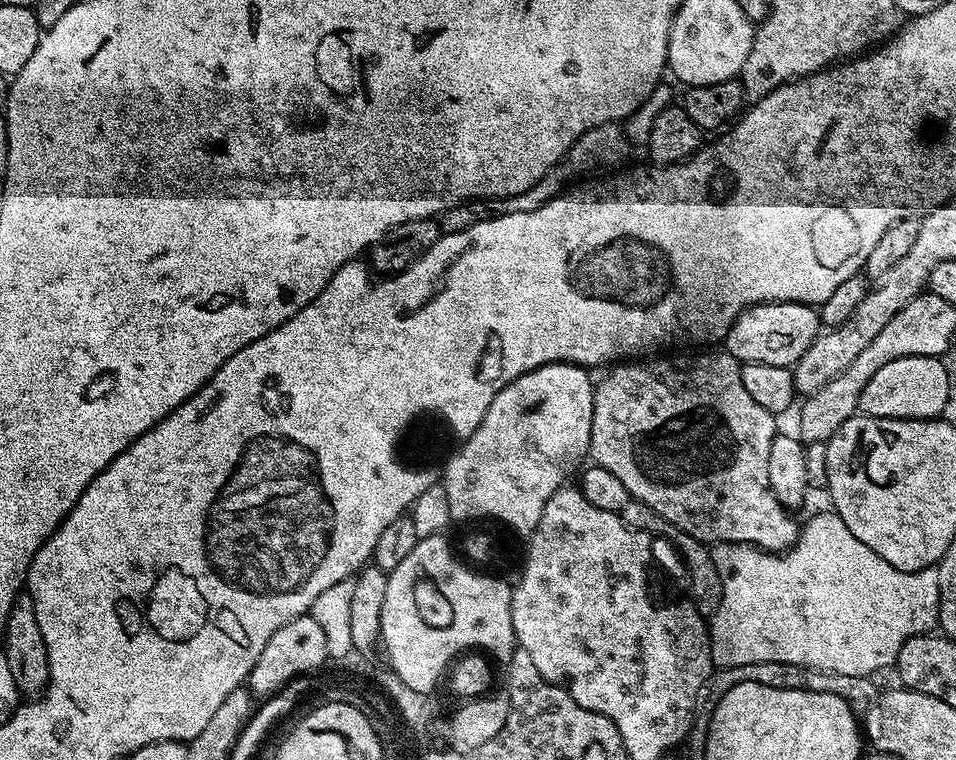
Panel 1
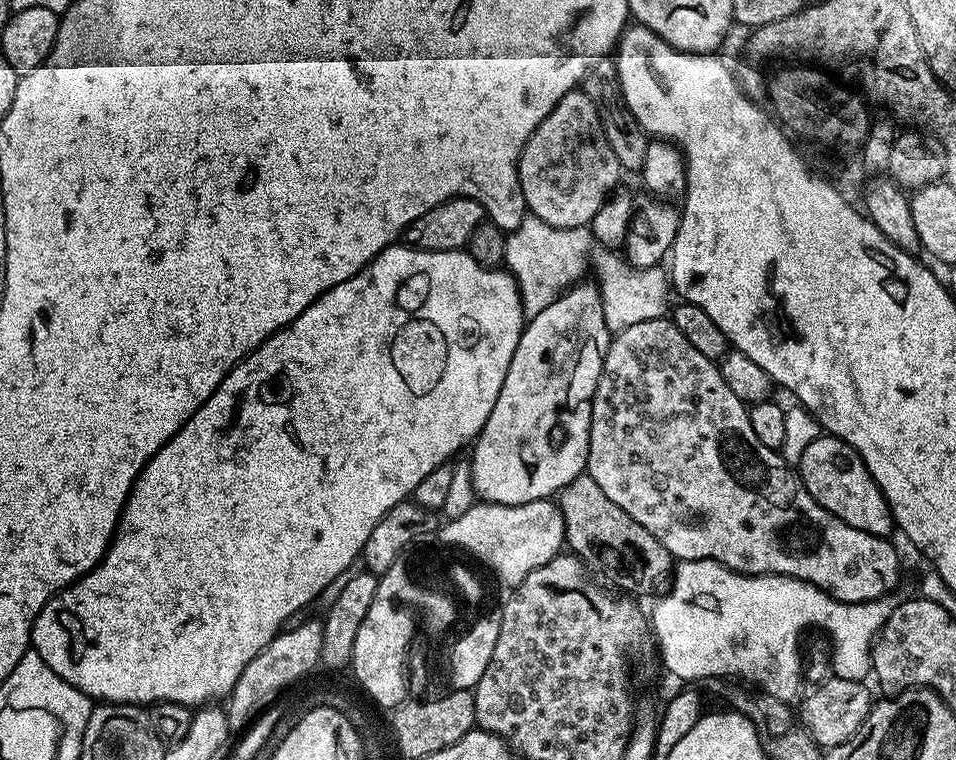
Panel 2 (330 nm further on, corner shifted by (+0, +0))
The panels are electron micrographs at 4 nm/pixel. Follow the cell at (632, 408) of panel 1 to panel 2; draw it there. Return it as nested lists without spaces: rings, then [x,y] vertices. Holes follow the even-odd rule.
[[[671,319],[638,322],[611,337],[612,345],[607,345],[604,353],[604,369],[592,395],[592,417],[590,418],[590,438],[588,439],[588,466],[586,475],[598,482],[598,487],[612,499],[634,522],[646,526],[662,546],[677,561],[681,560],[716,560],[724,564],[731,572],[741,572],[744,576],[793,576],[813,584],[829,592],[836,600],[847,604],[861,604],[871,600],[883,600],[896,588],[900,580],[900,556],[891,544],[891,539],[874,534],[866,534],[846,522],[842,518],[832,516],[806,490],[799,475],[790,469],[789,461],[780,455],[777,449],[762,446],[762,441],[754,435],[750,426],[748,408],[726,386],[726,378],[722,378],[717,361],[706,358],[699,350],[694,350],[690,342],[686,342],[686,334],[678,330]]]

